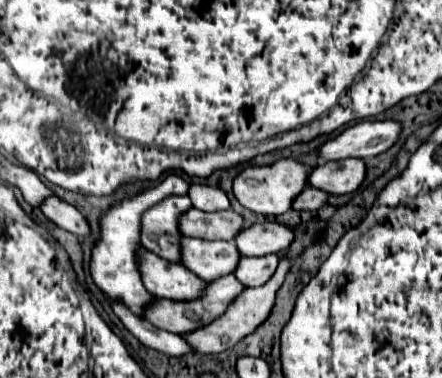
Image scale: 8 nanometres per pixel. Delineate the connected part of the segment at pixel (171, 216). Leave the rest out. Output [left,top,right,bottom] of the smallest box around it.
[141,195,191,263]

